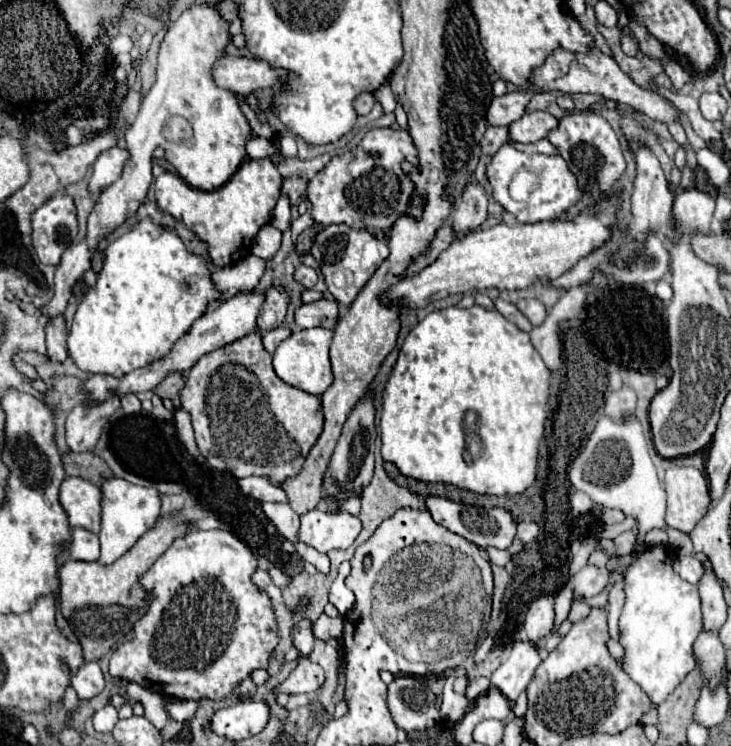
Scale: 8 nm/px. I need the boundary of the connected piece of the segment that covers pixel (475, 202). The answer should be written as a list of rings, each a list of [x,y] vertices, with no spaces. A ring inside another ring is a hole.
[[[471,180],[451,214],[451,228],[455,232],[455,240],[463,240],[485,220],[487,220],[487,196],[483,188],[475,180]]]

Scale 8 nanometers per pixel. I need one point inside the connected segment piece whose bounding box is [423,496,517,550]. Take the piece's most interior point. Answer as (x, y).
(496, 527)

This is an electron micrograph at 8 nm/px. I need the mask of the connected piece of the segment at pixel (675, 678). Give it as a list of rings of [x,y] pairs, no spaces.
[[[653,546],[643,550],[627,568],[625,574],[625,606],[619,618],[619,630],[621,630],[621,646],[625,648],[625,662],[623,668],[627,674],[649,694],[653,704],[661,704],[667,700],[667,696],[683,682],[683,678],[695,668],[693,660],[693,642],[703,630],[703,618],[701,618],[701,598],[697,586],[685,582],[679,578],[679,574],[673,570],[675,562],[675,548],[671,546]]]

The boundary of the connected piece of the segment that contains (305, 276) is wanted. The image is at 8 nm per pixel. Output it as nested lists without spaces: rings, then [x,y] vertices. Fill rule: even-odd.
[[[299,266],[295,270],[295,278],[305,286],[305,288],[313,288],[319,280],[319,274],[315,268],[309,268],[309,266]]]

